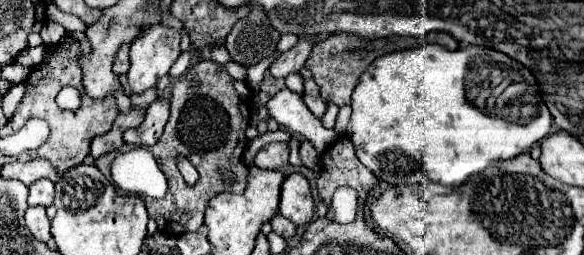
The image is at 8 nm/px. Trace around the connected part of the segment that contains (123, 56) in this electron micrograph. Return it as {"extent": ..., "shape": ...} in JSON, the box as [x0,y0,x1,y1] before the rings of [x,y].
{"extent":[112,45,130,75],"shape":[[[124,45],[124,47],[120,47],[120,51],[118,51],[116,59],[114,59],[114,67],[112,67],[112,71],[118,73],[118,75],[122,75],[122,73],[128,73],[128,67],[130,67],[128,45]]]}

